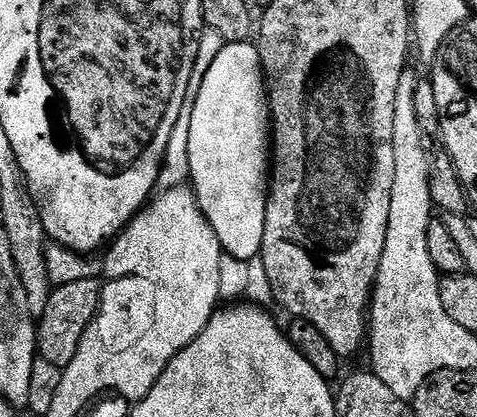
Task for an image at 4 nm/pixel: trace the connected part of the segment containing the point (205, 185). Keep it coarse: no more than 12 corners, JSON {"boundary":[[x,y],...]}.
{"boundary":[[253,42],[204,73],[189,182],[223,252],[261,256],[272,124]]}

